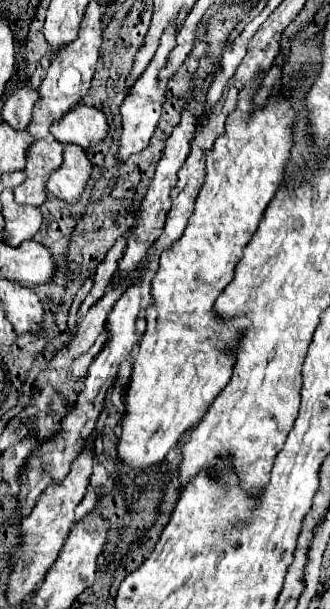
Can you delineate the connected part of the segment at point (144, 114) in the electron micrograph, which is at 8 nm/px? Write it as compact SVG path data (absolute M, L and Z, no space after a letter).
M171 22L171 26L167 28L167 32L163 32L161 44L151 60L151 64L147 66L147 70L137 78L137 82L131 86L125 102L121 104L121 118L123 118L123 134L121 134L121 146L119 146L119 160L127 160L131 154L137 154L139 150L145 150L149 146L151 136L155 134L155 128L159 124L161 118L161 110L163 110L163 102L167 102L167 88L159 84L159 72L161 68L165 68L167 64L167 56L169 52L175 48L175 36L179 30L181 22Z

